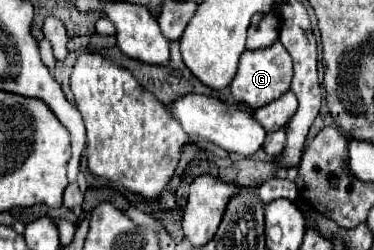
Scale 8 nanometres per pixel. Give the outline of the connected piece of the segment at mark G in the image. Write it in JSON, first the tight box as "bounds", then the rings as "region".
{"bounds":[231,40,293,108],"region":[[[277,40],[273,46],[263,50],[245,50],[239,60],[239,70],[231,82],[231,94],[235,100],[245,102],[249,108],[261,108],[269,104],[271,100],[285,94],[291,86],[293,78],[293,64],[287,50],[283,50],[283,44]]]}

